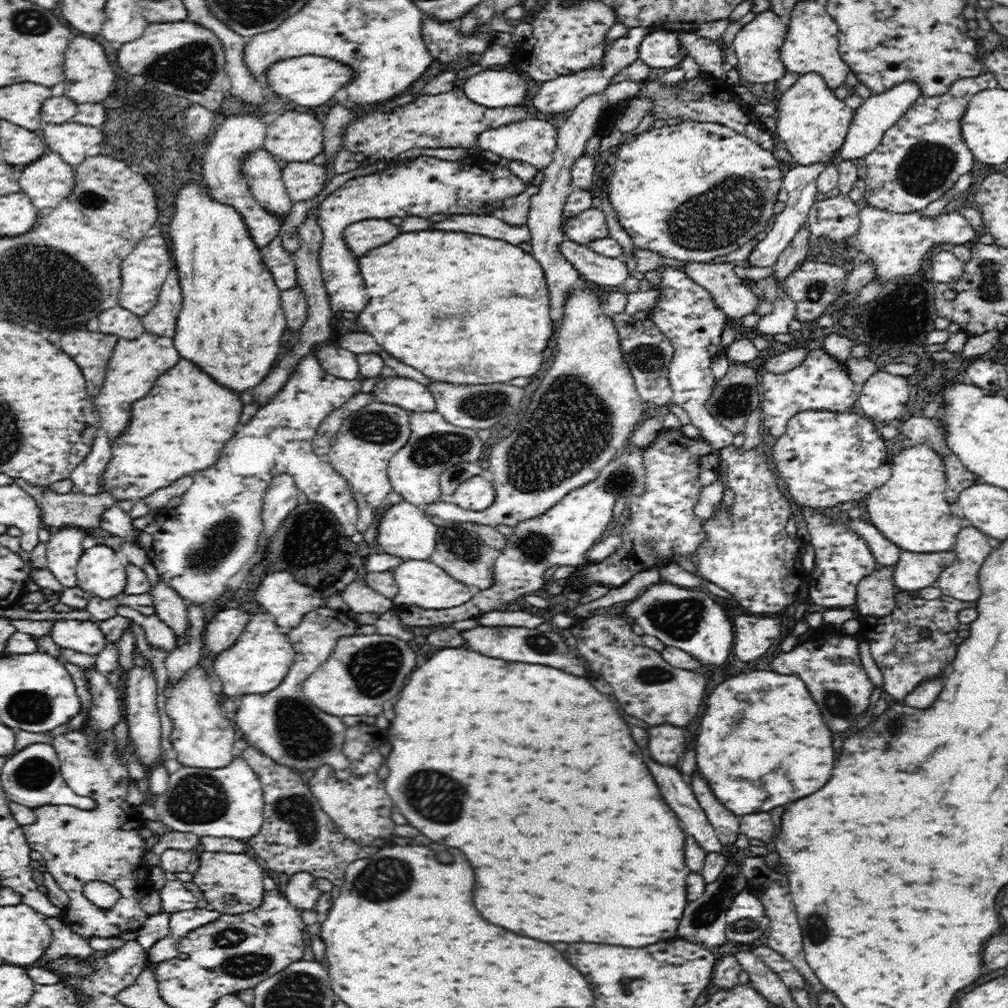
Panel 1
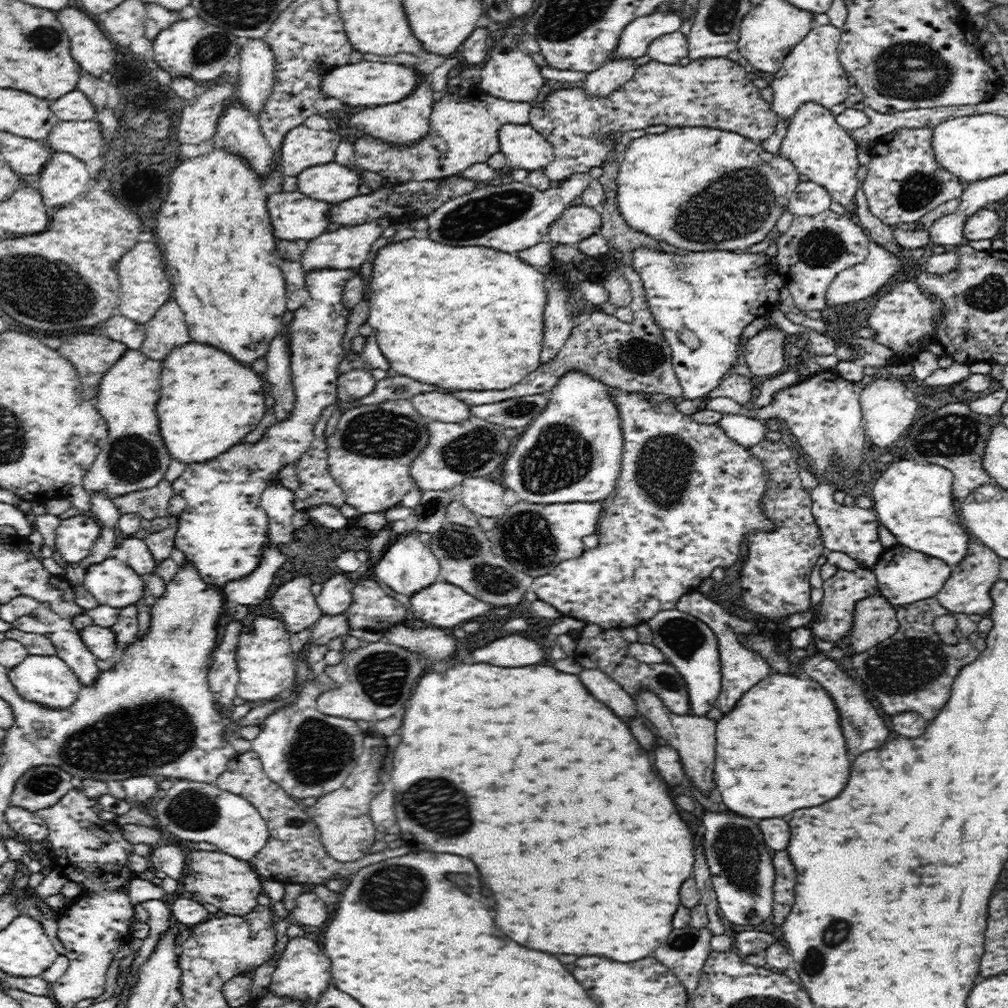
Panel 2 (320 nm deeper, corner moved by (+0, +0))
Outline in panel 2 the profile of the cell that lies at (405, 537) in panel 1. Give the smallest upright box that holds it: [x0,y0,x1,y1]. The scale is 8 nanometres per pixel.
[374,533,441,602]

